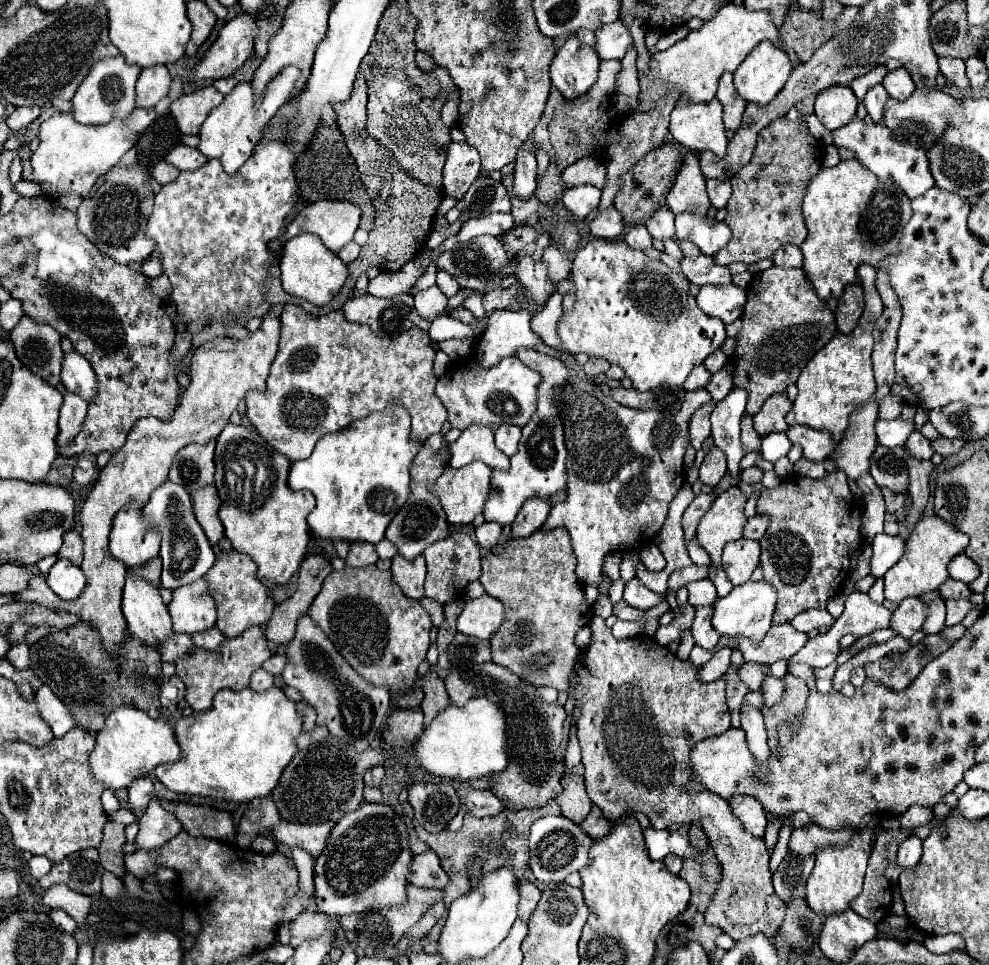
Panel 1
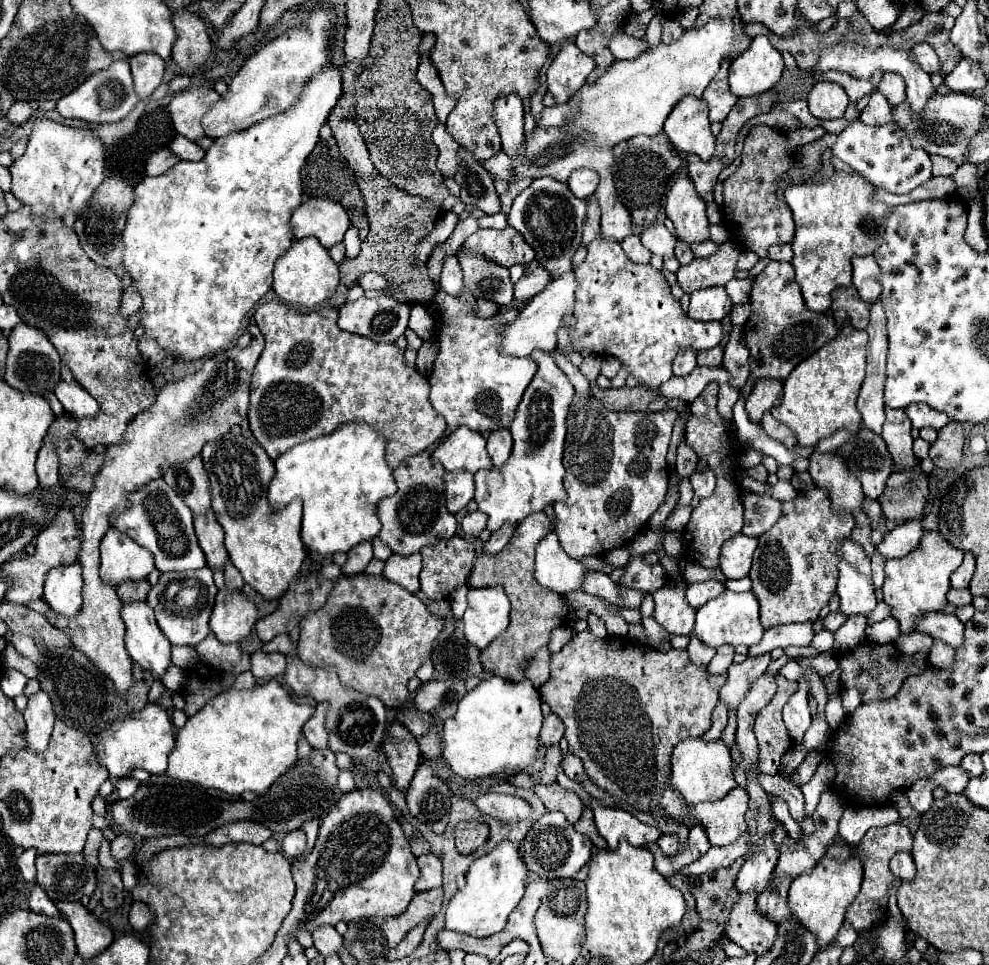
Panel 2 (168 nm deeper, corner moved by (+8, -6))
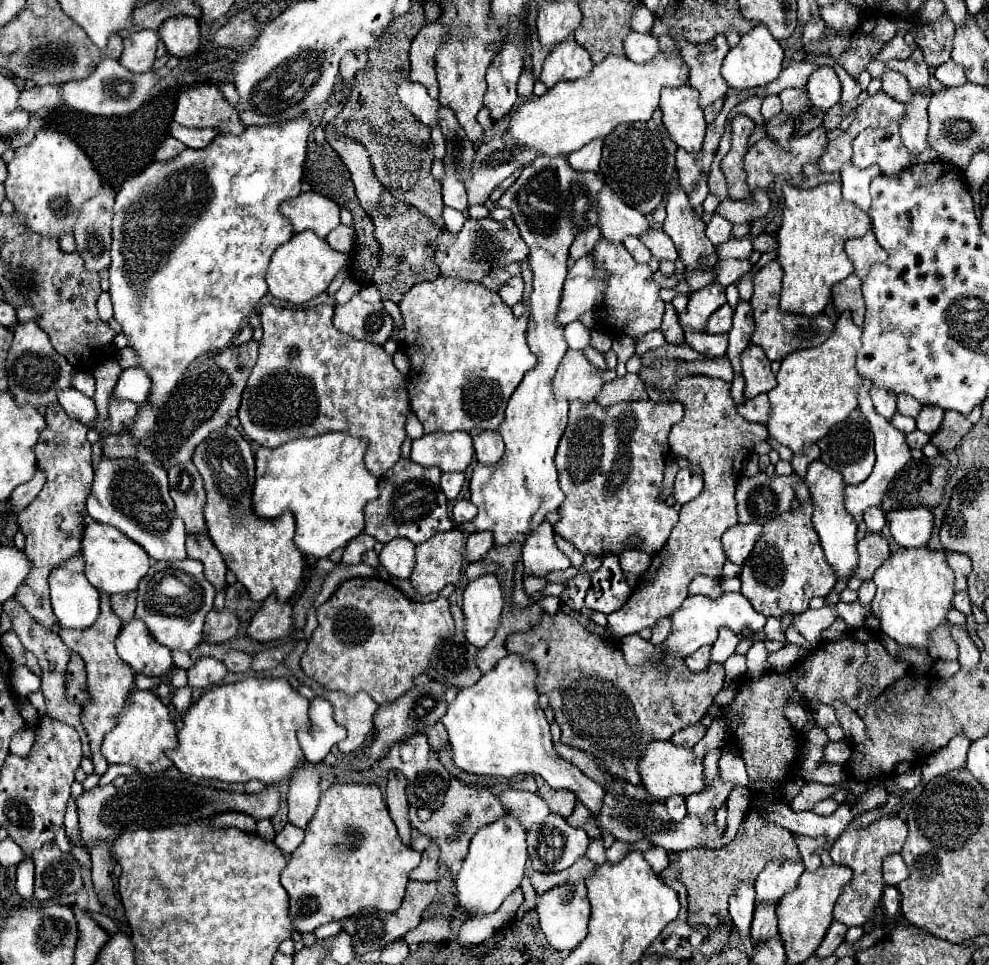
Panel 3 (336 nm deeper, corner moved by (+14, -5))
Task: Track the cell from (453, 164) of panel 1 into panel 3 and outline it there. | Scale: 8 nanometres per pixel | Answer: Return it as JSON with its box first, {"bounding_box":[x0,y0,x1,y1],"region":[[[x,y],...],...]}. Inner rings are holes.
{"bounding_box":[397,81,439,127],"region":[[[401,81],[399,89],[397,89],[397,97],[399,101],[425,125],[433,127],[439,123],[439,115],[437,115],[437,101],[433,97],[429,97],[427,89],[421,83],[415,81]]]}

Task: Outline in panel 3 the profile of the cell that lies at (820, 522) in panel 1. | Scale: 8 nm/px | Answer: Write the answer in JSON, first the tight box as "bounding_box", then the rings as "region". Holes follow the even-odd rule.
{"bounding_box":[741,499,837,617],"region":[[[807,499],[797,511],[787,511],[781,517],[765,523],[761,539],[755,543],[751,555],[743,563],[741,593],[765,617],[785,617],[785,613],[803,613],[809,599],[827,597],[837,581],[835,569],[825,561],[817,531],[811,523],[813,503]]]}

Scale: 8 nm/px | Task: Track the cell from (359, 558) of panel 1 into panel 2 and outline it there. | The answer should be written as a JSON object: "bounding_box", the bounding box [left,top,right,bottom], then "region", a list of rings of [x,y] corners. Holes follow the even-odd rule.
{"bounding_box":[341,542,373,574],"region":[[[371,542],[357,544],[347,552],[347,562],[343,564],[341,570],[343,570],[343,574],[361,574],[361,572],[365,572],[371,558],[373,558]]]}

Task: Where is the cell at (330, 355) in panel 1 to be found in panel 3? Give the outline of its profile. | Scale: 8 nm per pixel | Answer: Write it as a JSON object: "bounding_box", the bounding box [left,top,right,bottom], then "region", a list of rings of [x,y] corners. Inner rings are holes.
{"bounding_box":[239,305,407,477],"region":[[[265,305],[261,309],[259,317],[263,323],[263,339],[259,343],[259,359],[243,391],[239,421],[245,435],[263,447],[279,447],[291,439],[315,437],[329,431],[343,431],[353,437],[365,437],[373,445],[373,455],[365,455],[365,467],[375,477],[381,477],[401,457],[401,443],[407,437],[407,381],[395,369],[391,355],[387,355],[381,345],[357,341],[347,333],[337,331],[333,327],[333,309],[333,305],[315,305],[307,309]]]}

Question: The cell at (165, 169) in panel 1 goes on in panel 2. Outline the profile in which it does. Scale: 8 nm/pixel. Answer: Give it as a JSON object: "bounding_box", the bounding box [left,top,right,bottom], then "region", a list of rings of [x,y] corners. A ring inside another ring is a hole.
{"bounding_box":[145,148,179,176],"region":[[[169,148],[157,150],[157,152],[147,160],[145,174],[147,174],[147,176],[159,176],[159,174],[163,174],[165,170],[171,170],[171,166],[175,166],[177,162],[179,162],[179,158],[173,156]]]}

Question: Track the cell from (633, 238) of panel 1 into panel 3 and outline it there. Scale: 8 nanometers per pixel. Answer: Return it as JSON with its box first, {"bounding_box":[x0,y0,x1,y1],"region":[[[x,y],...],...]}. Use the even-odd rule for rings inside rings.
{"bounding_box":[623,237,651,263],"region":[[[625,237],[623,245],[629,249],[629,253],[633,255],[633,259],[635,259],[637,263],[649,263],[651,253],[649,253],[649,249],[639,241],[639,237]]]}

